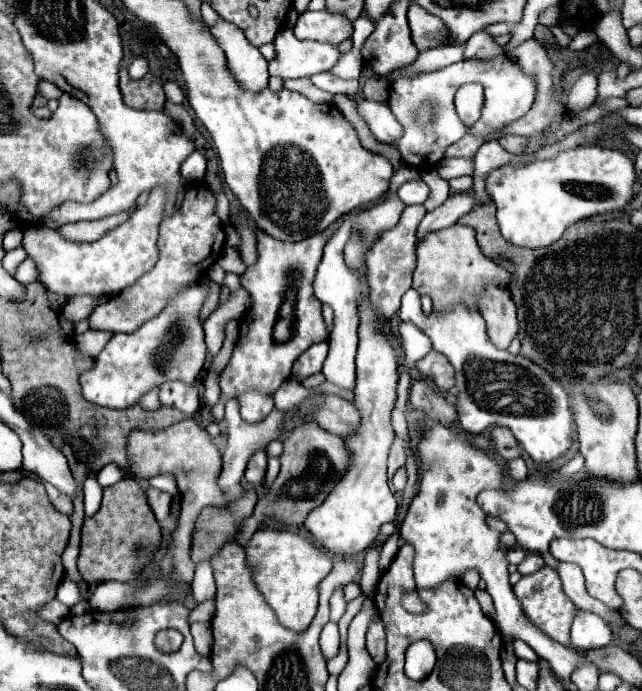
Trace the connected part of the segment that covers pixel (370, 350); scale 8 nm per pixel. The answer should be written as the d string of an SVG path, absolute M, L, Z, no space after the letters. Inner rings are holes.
M360 300L360 344L356 354L356 400L354 406L362 414L360 432L356 436L350 436L346 442L348 450L352 452L348 472L344 478L334 486L334 490L328 494L324 504L314 508L304 528L318 540L320 546L324 546L332 554L344 554L352 556L362 550L368 550L370 544L380 534L380 526L386 522L396 520L398 502L388 488L388 476L386 476L386 458L394 440L392 424L390 424L390 412L396 402L396 384L398 384L398 360L396 352L390 344L390 340L378 330L376 324L376 308L370 304L370 300Z

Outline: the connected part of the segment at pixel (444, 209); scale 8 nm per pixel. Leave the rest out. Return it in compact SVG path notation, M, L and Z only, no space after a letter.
M470 192L452 194L440 208L436 208L424 216L424 220L420 222L420 226L416 230L416 240L420 242L428 232L436 232L436 230L456 224L458 218L464 216L466 212L470 212L474 206L478 206L474 194L470 194Z

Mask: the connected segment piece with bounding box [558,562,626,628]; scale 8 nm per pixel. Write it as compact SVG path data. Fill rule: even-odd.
M560 562L558 564L558 574L562 578L562 586L564 586L564 592L570 596L570 600L582 608L582 610L590 610L590 612L596 612L598 616L602 616L606 622L610 622L612 626L620 628L620 626L626 626L624 620L612 620L612 612L610 608L606 608L600 600L592 598L588 592L586 592L586 584L584 584L584 576L582 576L582 570L576 566L576 564L570 564L570 562Z

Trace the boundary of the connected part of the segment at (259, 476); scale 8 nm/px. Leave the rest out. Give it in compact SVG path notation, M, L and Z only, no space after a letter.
M260 450L260 452L256 452L256 454L250 458L244 478L246 478L250 484L260 484L260 482L264 482L266 468L268 468L268 464L266 464L266 452Z

